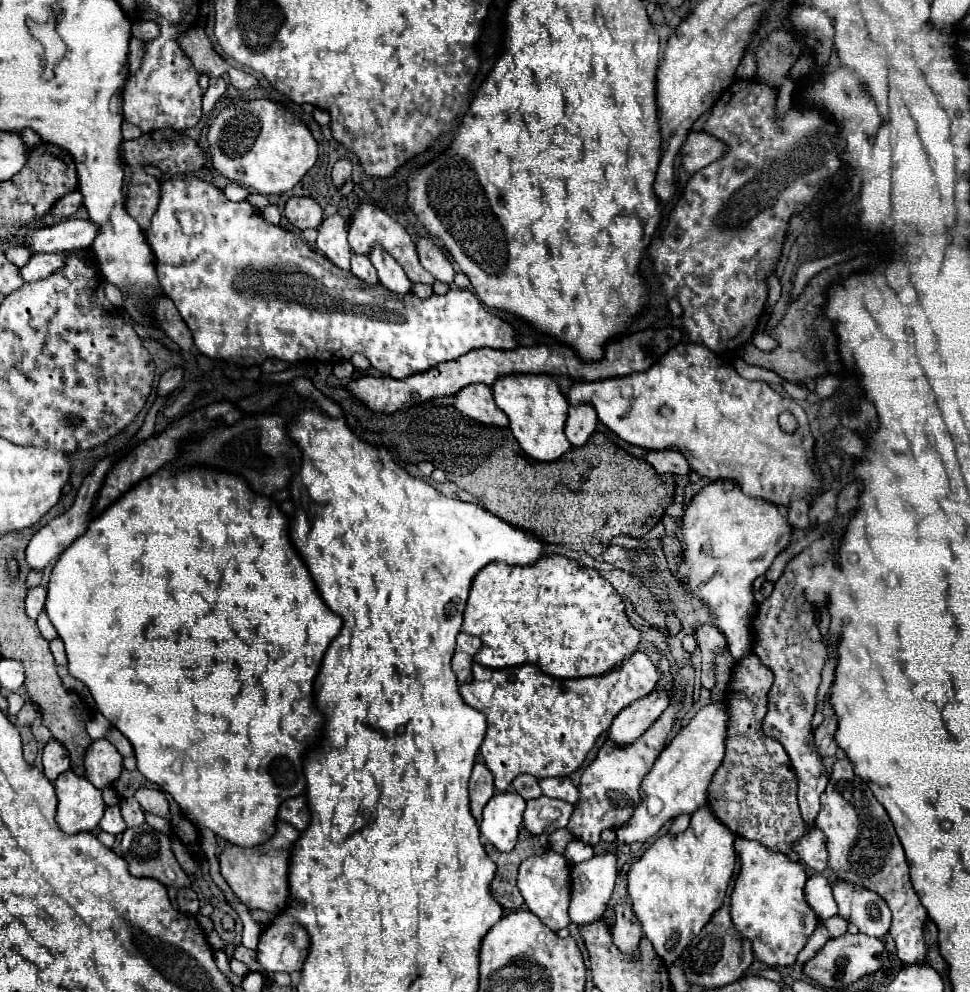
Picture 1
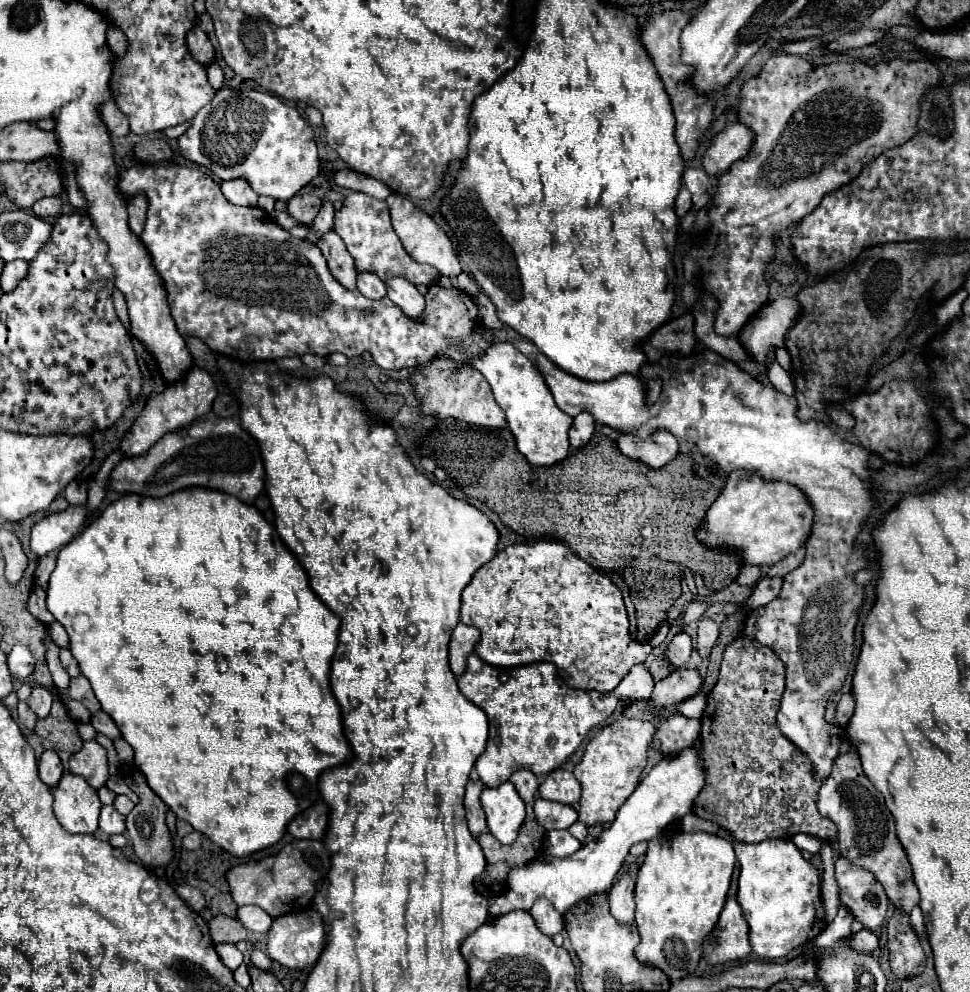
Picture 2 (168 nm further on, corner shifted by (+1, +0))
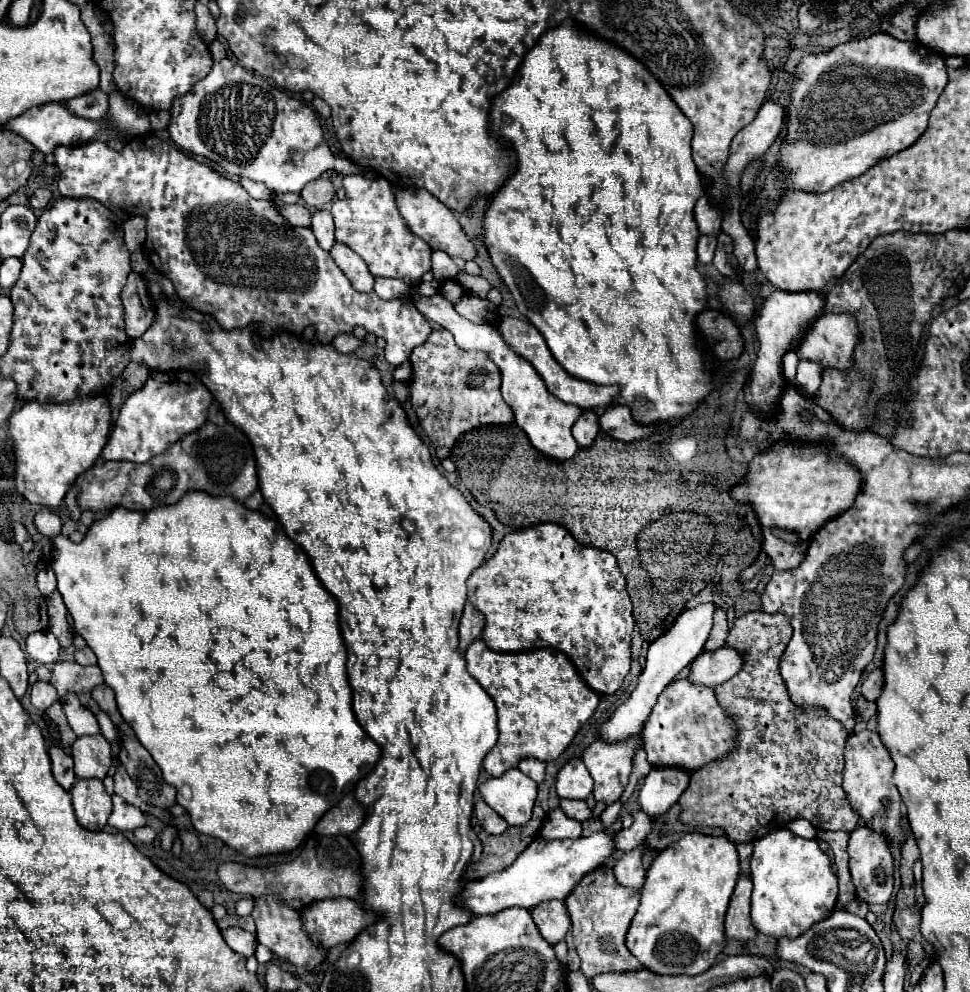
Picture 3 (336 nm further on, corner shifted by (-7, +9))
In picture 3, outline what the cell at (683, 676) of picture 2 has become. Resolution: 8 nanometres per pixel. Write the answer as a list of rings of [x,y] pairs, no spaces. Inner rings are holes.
[[[720,647],[716,651],[702,651],[690,665],[688,679],[696,685],[716,689],[718,685],[732,679],[742,667],[742,657],[730,649]]]

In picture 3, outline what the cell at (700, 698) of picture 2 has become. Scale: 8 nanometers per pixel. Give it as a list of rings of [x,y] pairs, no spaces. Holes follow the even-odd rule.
[[[476,639],[464,657],[468,673],[486,689],[498,709],[500,737],[484,757],[484,769],[492,777],[500,777],[508,769],[518,767],[514,763],[522,759],[556,759],[604,699],[602,693],[594,693],[594,689],[586,685],[574,663],[558,649],[496,653],[488,649],[482,639]]]

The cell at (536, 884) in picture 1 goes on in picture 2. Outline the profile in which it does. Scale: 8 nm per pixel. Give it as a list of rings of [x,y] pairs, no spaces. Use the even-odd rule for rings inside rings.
[[[538,900],[532,908],[530,908],[530,916],[534,918],[538,930],[546,936],[554,936],[558,932],[564,930],[564,920],[562,920],[562,914],[556,912],[556,908],[546,902],[546,900]]]

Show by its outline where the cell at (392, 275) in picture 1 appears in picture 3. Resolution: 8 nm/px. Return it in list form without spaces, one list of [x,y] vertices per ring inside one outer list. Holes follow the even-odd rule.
[[[414,293],[412,299],[414,299],[416,309],[426,319],[436,321],[438,325],[442,325],[444,329],[448,329],[454,335],[458,347],[462,347],[466,351],[468,349],[486,351],[488,357],[498,365],[498,369],[502,373],[502,397],[512,407],[516,425],[528,435],[530,443],[540,453],[556,457],[556,459],[570,459],[578,451],[578,443],[572,437],[572,425],[582,415],[582,409],[576,405],[562,403],[560,399],[554,399],[554,395],[550,395],[550,391],[546,391],[546,383],[542,383],[542,379],[538,377],[534,367],[530,367],[530,361],[522,359],[516,351],[512,351],[512,347],[502,339],[500,331],[494,325],[488,325],[488,323],[472,325],[470,321],[460,317],[454,311],[454,305],[450,301],[446,301],[442,295],[424,297],[424,295]]]

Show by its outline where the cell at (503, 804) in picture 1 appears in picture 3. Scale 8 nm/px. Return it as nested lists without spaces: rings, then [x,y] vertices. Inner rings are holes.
[[[510,769],[498,779],[480,785],[482,799],[508,823],[524,825],[530,821],[538,785],[520,769]]]

